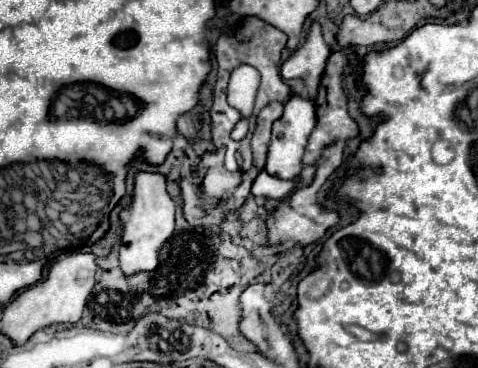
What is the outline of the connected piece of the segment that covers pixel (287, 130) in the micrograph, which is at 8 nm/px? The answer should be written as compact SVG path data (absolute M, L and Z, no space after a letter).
M292 94L290 100L284 104L284 116L274 122L272 128L272 142L268 150L268 164L266 172L276 178L294 178L302 170L302 156L308 142L308 136L312 132L312 126L316 124L316 110L310 100L302 100L300 96Z

